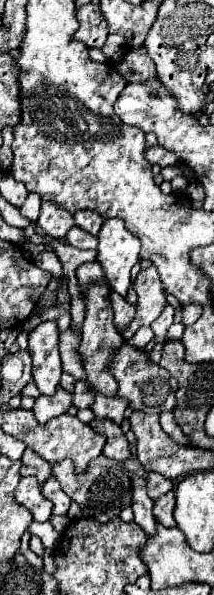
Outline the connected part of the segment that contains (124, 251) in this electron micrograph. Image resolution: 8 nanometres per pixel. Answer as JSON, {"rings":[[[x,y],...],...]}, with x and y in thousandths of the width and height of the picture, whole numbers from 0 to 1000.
{"rings":[[[505,366],[458,390],[458,400],[458,440],[486,450],[486,464],[523,487],[589,497],[607,454],[654,440],[654,400],[617,397],[551,366]]]}

